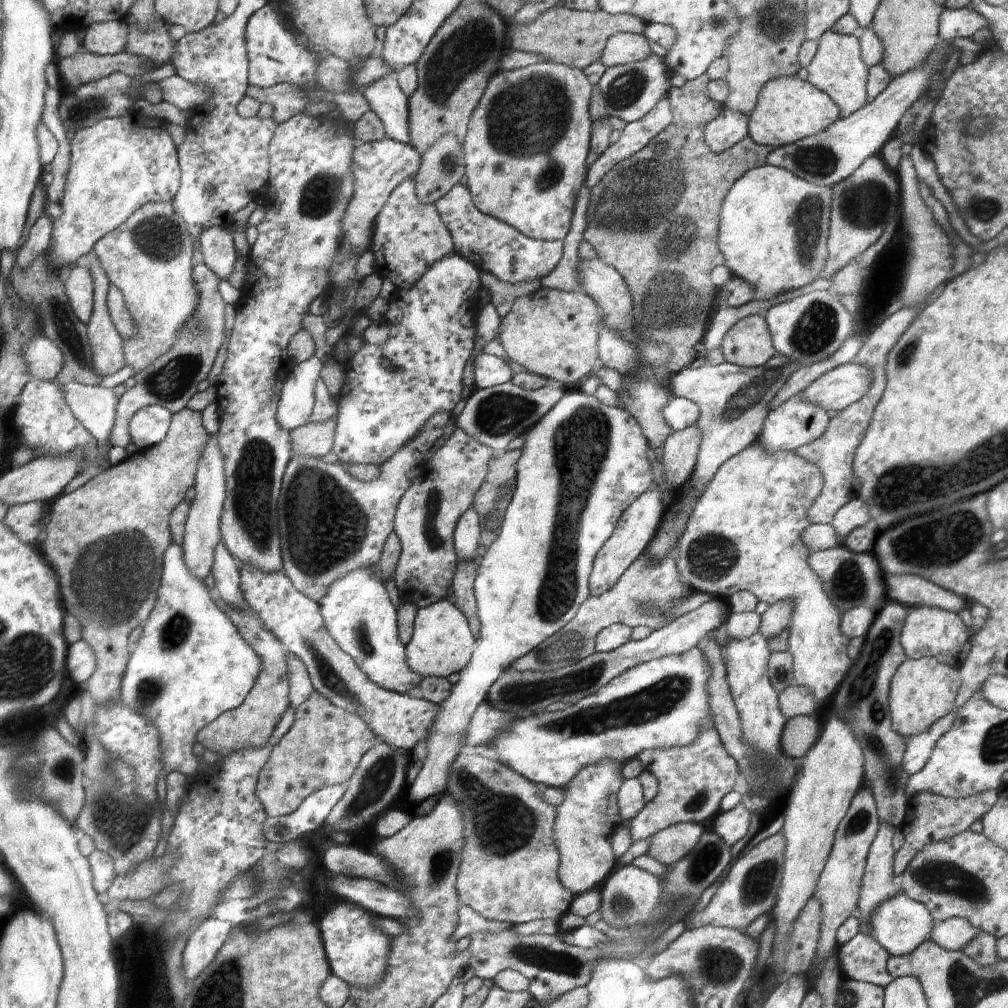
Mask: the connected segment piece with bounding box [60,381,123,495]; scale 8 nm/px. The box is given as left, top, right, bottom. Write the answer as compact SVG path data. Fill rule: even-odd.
M88 381L60 386L63 388L68 403L71 405L76 417L79 418L80 423L84 424L84 426L92 432L92 435L98 442L98 446L100 446L98 460L88 469L85 469L79 474L76 480L72 480L72 484L68 484L68 488L64 490L64 495L66 495L78 490L86 483L90 482L90 480L96 478L96 476L109 470L111 465L108 465L109 460L106 460L106 455L108 455L106 453L106 446L108 446L108 440L111 440L111 437L113 436L113 431L115 430L118 419L117 412L121 406L123 398L116 396L116 390L114 390L114 388L95 385Z

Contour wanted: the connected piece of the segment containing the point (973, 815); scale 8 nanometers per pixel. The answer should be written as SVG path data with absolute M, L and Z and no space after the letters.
M998 790L987 791L965 798L954 799L937 796L931 793L921 793L908 798L907 812L900 826L904 834L904 844L896 852L894 872L900 877L909 866L910 860L925 846L932 842L946 841L969 829L976 820L981 820L996 804Z

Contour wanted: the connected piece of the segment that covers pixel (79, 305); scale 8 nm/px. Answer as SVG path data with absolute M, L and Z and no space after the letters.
M74 266L65 277L70 303L76 315L90 325L96 307L95 279L88 266Z

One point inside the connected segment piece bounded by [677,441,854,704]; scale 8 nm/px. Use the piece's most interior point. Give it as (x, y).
(744, 533)

